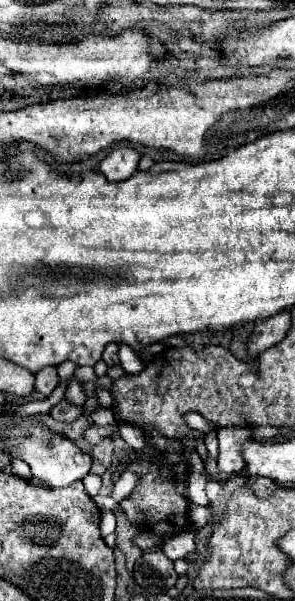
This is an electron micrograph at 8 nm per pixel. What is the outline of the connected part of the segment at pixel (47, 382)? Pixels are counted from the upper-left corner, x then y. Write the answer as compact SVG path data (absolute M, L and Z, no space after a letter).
M45 368L43 372L35 374L35 388L43 396L51 396L51 392L57 388L57 384L59 384L59 376L57 376L55 368Z

